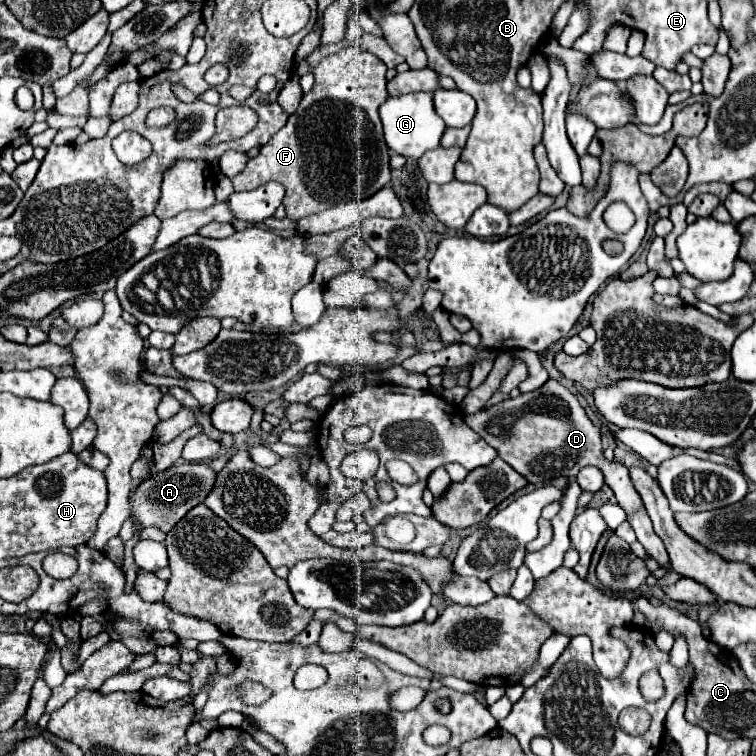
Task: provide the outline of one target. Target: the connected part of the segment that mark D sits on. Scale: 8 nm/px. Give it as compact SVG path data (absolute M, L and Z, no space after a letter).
M550 378L542 388L528 394L520 394L518 398L522 400L504 400L478 414L464 416L464 420L476 434L486 440L486 444L490 444L498 452L504 462L508 462L532 484L540 484L558 476L570 478L576 476L578 470L584 466L596 466L604 472L606 484L614 490L618 504L626 512L634 512L642 506L638 492L630 484L628 468L602 458L600 430L590 422L584 408L566 386Z

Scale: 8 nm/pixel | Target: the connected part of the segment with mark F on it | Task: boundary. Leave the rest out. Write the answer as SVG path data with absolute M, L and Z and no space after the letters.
M360 44L348 46L338 54L326 56L314 70L316 82L308 94L304 94L298 110L288 118L286 126L278 130L268 144L264 144L258 156L248 160L242 174L232 178L234 190L254 190L268 180L276 180L286 188L286 214L292 220L312 216L324 208L338 206L344 200L364 200L376 194L390 182L390 154L384 142L382 124L378 118L380 104L386 102L386 66L380 58L366 52Z

